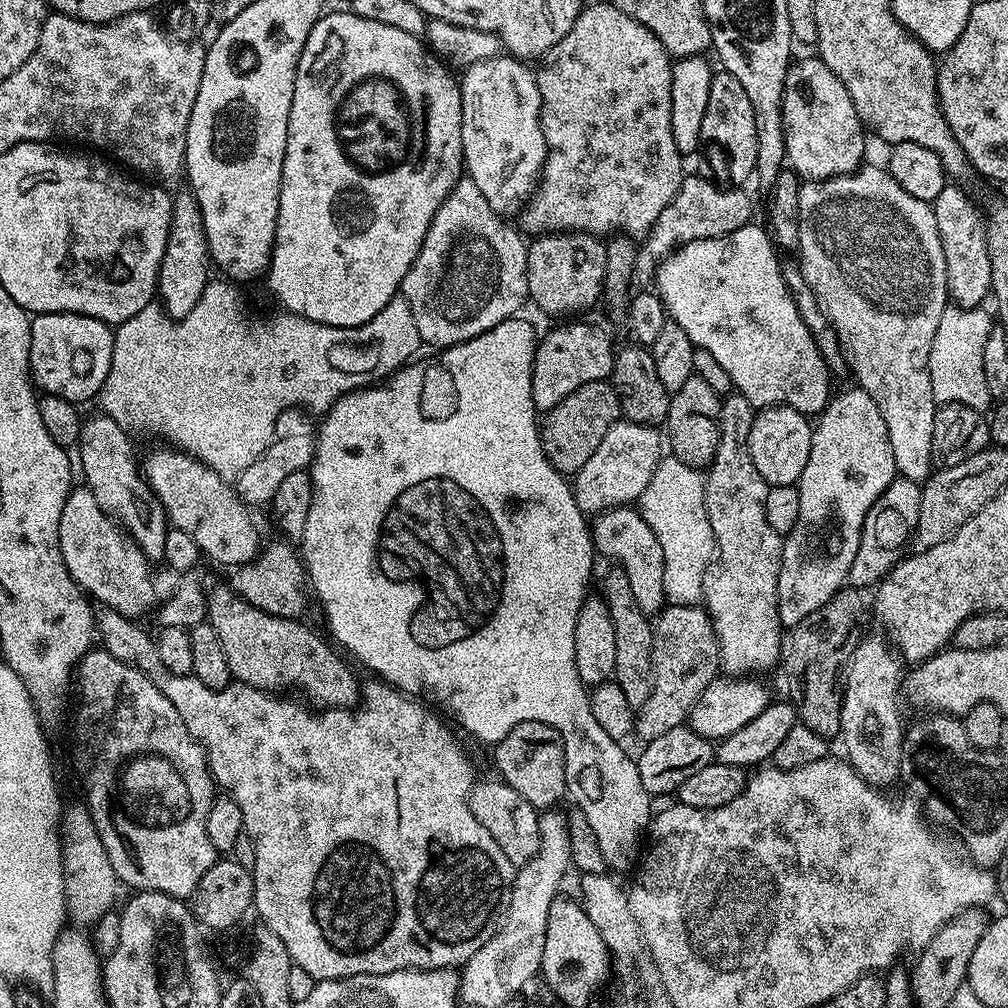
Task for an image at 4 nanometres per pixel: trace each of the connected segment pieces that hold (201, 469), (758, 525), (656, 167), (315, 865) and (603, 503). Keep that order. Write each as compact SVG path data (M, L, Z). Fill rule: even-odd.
M175 446L163 447L143 457L142 471L158 502L162 502L169 525L182 530L182 534L190 534L190 538L198 542L201 553L216 564L249 564L262 547L260 532L248 513L251 512L249 505L240 499L235 487L210 470L210 466Z
M728 394L723 397L722 403L720 405L720 441L718 442L718 450L716 451L716 457L712 460L710 467L707 469L706 472L706 483L704 486L704 501L706 502L706 514L710 518L710 530L712 531L712 535L716 537L716 550L714 553L714 559L712 561L712 565L706 570L706 574L704 575L704 595L702 597L702 604L703 607L706 609L709 616L711 616L713 630L716 632L717 638L717 646L719 648L720 660L719 660L719 667L723 669L723 671L727 673L729 677L732 678L748 678L751 677L753 674L760 674L756 672L764 672L767 668L772 668L775 666L777 667L778 661L781 659L782 656L782 625L780 619L778 618L778 574L780 573L780 554L782 551L782 536L781 533L776 532L771 526L770 522L766 522L766 510L764 509L764 499L766 498L766 494L769 490L769 484L765 482L762 478L762 474L758 474L758 470L754 466L754 462L750 458L750 450L748 449L748 435L750 434L750 426L752 425L752 418L754 415L754 409L750 401L745 396L741 396L739 394Z
M601 2L581 11L570 34L544 53L540 69L537 67L534 72L540 91L540 125L548 153L536 191L518 213L521 233L532 238L547 232L589 232L601 238L613 234L647 236L654 222L658 222L658 214L678 194L686 175L670 126L673 63L658 37L642 22L618 10L618 6Z
M101 603L95 605L94 632L98 637L99 647L103 649L103 651L109 652L118 662L133 664L142 674L146 674L146 678L150 678L150 682L154 682L154 686L158 686L158 690L162 690L162 694L166 694L166 698L170 698L174 710L178 710L178 718L182 718L186 730L197 740L201 748L203 748L204 756L208 759L208 770L212 774L215 787L219 789L221 793L232 796L234 802L238 802L238 810L242 810L244 835L250 838L250 842L254 842L254 866L250 871L252 873L252 881L254 882L255 915L260 915L259 923L263 925L263 927L268 928L274 934L278 934L282 946L286 946L286 950L290 954L290 958L295 967L306 970L306 974L310 974L318 982L322 980L341 980L347 976L357 976L358 974L390 974L391 972L401 972L407 968L415 968L418 972L438 970L439 968L451 968L456 970L463 966L470 956L477 953L478 948L482 947L483 944L497 932L498 917L501 915L502 905L509 895L509 887L513 881L514 866L510 862L510 858L506 858L506 854L502 854L498 842L494 842L494 838L490 838L490 830L486 830L486 826L482 826L482 822L478 822L478 818L474 818L474 814L470 814L468 795L474 783L472 764L468 761L468 756L464 753L459 742L452 737L451 730L439 720L441 717L437 715L431 707L425 706L419 699L409 698L405 693L393 688L391 684L381 682L376 678L369 679L369 684L365 683L363 685L362 699L356 707L325 708L323 710L313 710L307 703L304 703L304 705L299 704L296 700L287 700L289 698L287 695L274 692L263 692L254 686L246 686L239 682L228 684L225 688L211 688L210 686L204 685L202 682L198 682L198 678L193 675L174 674L172 676L170 670L166 670L166 666L162 666L162 662L158 662L158 650L156 649L153 633L151 631L148 633L146 629L139 628L136 624L139 623L137 623L135 619L118 614L118 610L114 610L110 606Z
M623 418L612 424L610 430L606 430L606 438L602 438L598 450L586 458L571 481L573 498L580 511L599 514L607 512L609 508L623 508L639 501L661 462L660 444L662 448L662 432L659 427L636 424Z

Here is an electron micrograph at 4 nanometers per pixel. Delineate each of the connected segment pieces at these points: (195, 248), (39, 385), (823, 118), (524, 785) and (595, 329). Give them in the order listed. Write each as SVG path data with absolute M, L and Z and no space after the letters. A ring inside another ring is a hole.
M183 191L175 193L172 202L172 225L168 227L168 245L162 254L160 276L156 279L159 303L174 320L181 320L183 316L190 314L190 310L194 310L194 306L198 306L198 298L202 298L202 290L206 290L210 279L210 253L202 212L191 191Z
M77 312L37 313L31 319L29 371L33 385L45 395L66 398L75 404L83 404L90 398L95 399L109 376L114 336L115 331L111 325L93 316L84 316Z
M797 59L789 67L782 90L782 126L784 127L784 141L786 142L786 164L791 171L795 172L801 181L828 180L831 176L847 176L856 171L865 163L864 160L864 136L866 129L860 121L858 110L854 110L854 102L842 86L842 82L826 66L823 60Z
M522 722L506 734L506 738L495 745L496 768L499 779L509 784L530 806L538 810L552 810L560 799L565 799L568 784L566 782L566 754L560 732L542 722Z
M568 324L565 328L556 328L539 337L532 363L532 397L537 410L547 410L558 406L566 394L574 394L578 386L586 382L598 382L608 380L612 374L612 361L614 359L614 347L612 340L596 324Z

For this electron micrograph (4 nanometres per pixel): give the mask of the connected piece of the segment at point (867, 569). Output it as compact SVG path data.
M897 478L890 482L890 486L886 486L886 490L876 499L874 506L870 506L862 526L858 554L854 554L854 566L850 566L848 571L847 583L851 587L865 590L864 588L871 589L879 585L889 570L904 559L918 526L920 489L921 485L917 481Z

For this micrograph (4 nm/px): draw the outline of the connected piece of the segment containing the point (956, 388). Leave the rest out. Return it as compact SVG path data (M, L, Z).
M983 307L945 308L938 321L938 330L930 346L930 386L937 405L965 404L975 412L987 413L993 403L986 386L986 374L982 374L982 346L994 326L994 320L984 313Z

